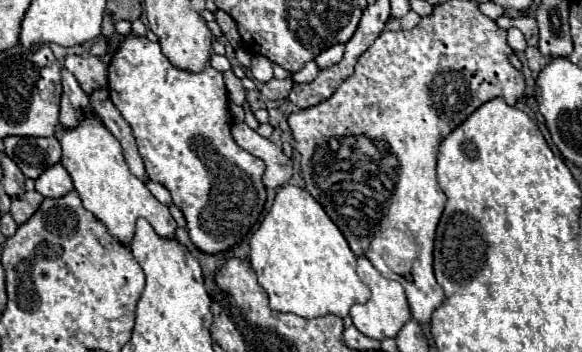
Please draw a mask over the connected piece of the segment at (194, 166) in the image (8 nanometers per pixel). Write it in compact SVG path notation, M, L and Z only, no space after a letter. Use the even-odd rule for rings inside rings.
M128 33L108 65L108 91L110 101L132 129L148 177L162 183L170 191L172 203L184 213L192 243L206 255L218 255L236 247L260 219L266 203L266 187L262 183L264 161L238 147L230 133L232 115L222 73L210 65L200 73L178 69L168 61L158 43Z

